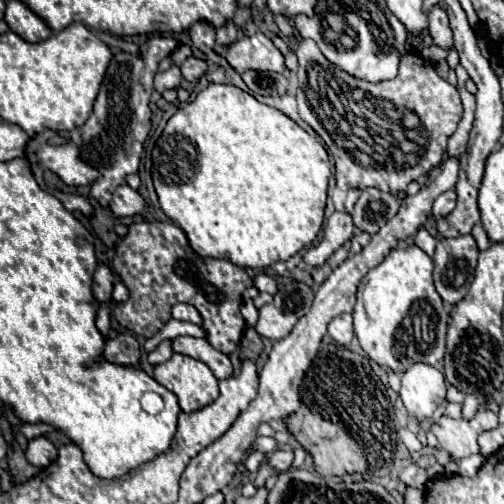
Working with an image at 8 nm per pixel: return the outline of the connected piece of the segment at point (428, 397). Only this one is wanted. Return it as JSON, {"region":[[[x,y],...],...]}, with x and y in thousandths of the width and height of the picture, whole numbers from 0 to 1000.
{"region":[[[821,722],[798,742],[794,790],[810,825],[829,841],[845,841],[861,813],[885,794],[885,758],[873,734],[849,722]]]}

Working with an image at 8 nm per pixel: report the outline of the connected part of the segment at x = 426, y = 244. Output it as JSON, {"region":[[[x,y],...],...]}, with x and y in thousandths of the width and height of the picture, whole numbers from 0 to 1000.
{"region":[[[833,452],[833,456],[829,456],[829,464],[821,468],[821,484],[825,484],[833,496],[841,496],[849,508],[861,508],[865,472],[861,472],[861,468],[853,468],[845,452]]]}

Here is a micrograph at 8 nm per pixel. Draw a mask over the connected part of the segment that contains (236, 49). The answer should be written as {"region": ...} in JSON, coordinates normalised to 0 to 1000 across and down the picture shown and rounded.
{"region":[[[508,63],[500,75],[476,75],[460,91],[452,91],[448,119],[472,147],[484,147],[488,139],[567,139],[563,111],[520,63]]]}

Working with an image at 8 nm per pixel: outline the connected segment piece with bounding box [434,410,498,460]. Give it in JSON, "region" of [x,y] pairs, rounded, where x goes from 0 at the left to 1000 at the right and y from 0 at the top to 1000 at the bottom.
{"region":[[[952,813],[940,833],[925,837],[917,829],[897,833],[877,825],[861,845],[861,861],[881,893],[897,901],[897,909],[917,913],[937,901],[952,901],[948,869],[956,857],[988,845],[988,825],[976,813]]]}

